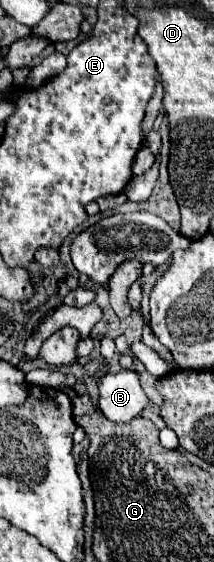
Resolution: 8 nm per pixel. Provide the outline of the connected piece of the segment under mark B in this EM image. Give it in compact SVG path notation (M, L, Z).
M125 369L107 373L99 381L99 409L113 423L125 423L147 407L147 395L139 385L137 373Z

